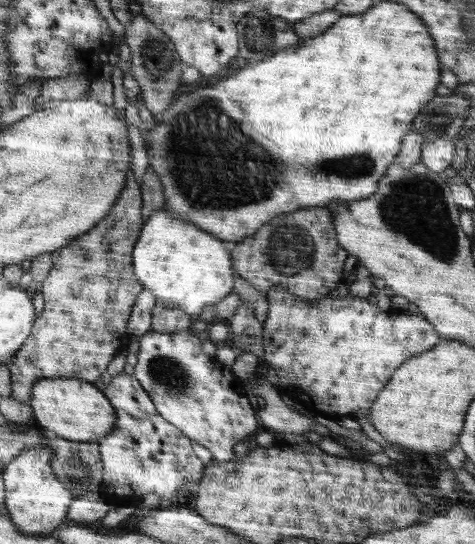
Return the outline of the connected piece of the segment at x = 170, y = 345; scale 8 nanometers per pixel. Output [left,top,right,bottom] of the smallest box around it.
[135,329,258,462]

